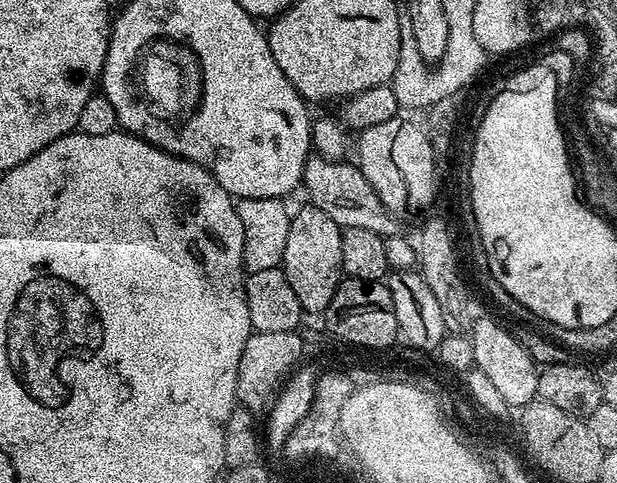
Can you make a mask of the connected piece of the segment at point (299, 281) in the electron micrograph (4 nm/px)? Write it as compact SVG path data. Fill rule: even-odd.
M313 206L305 207L292 212L282 270L286 274L286 282L290 282L290 287L294 289L301 309L305 313L324 314L342 283L342 229L325 211Z

